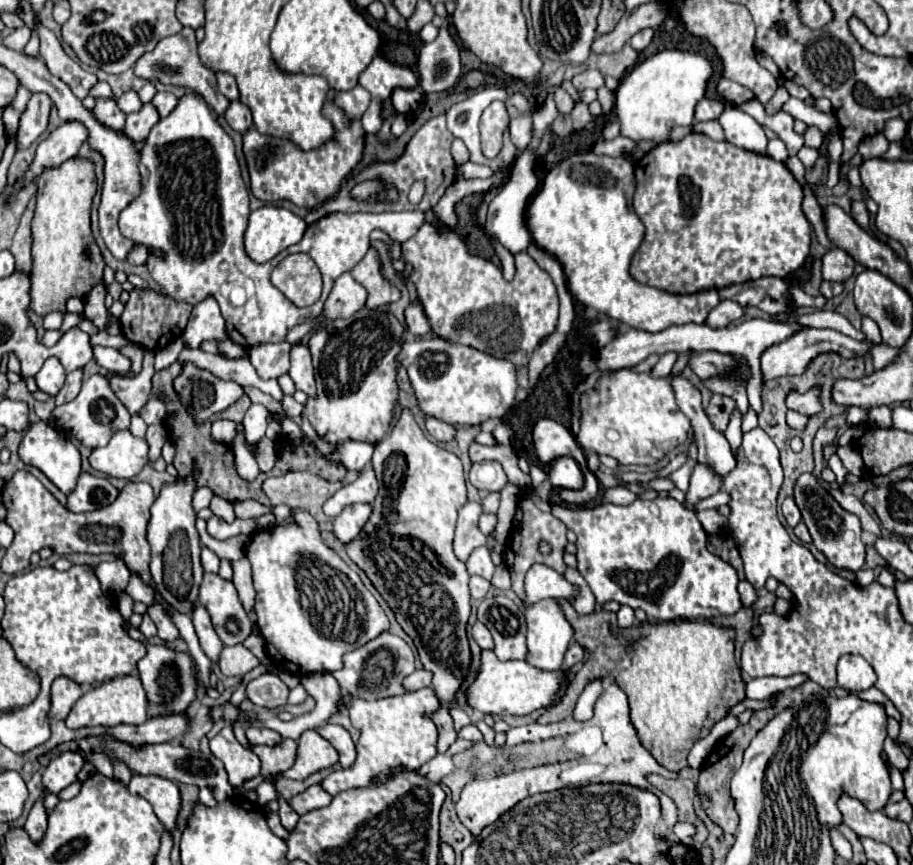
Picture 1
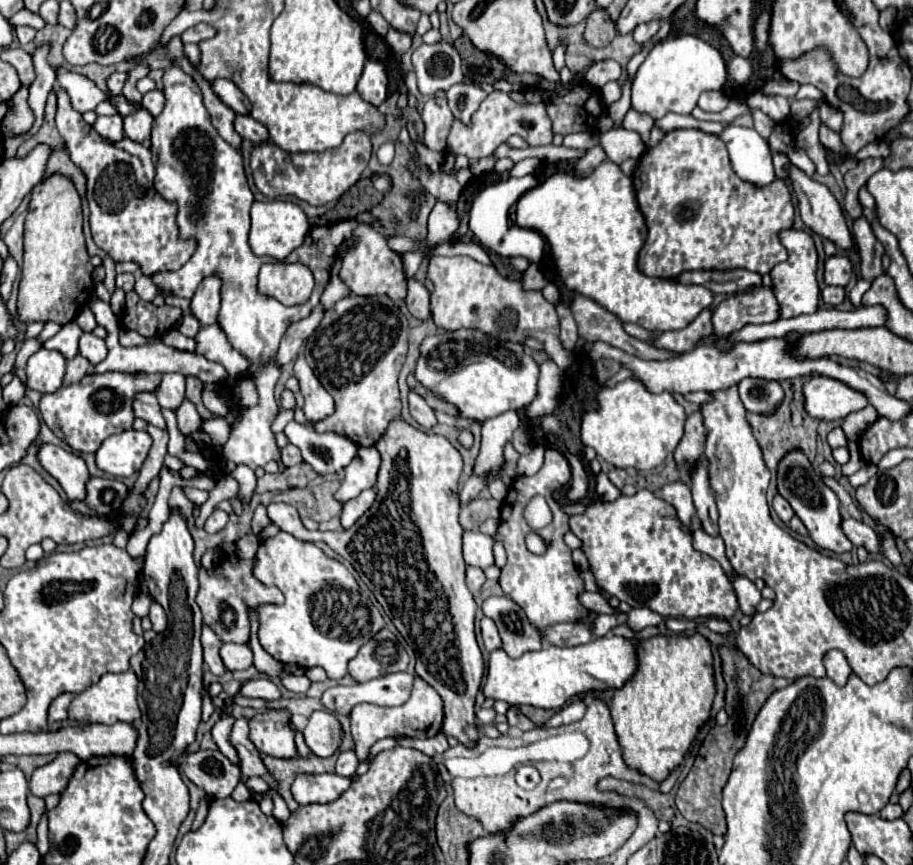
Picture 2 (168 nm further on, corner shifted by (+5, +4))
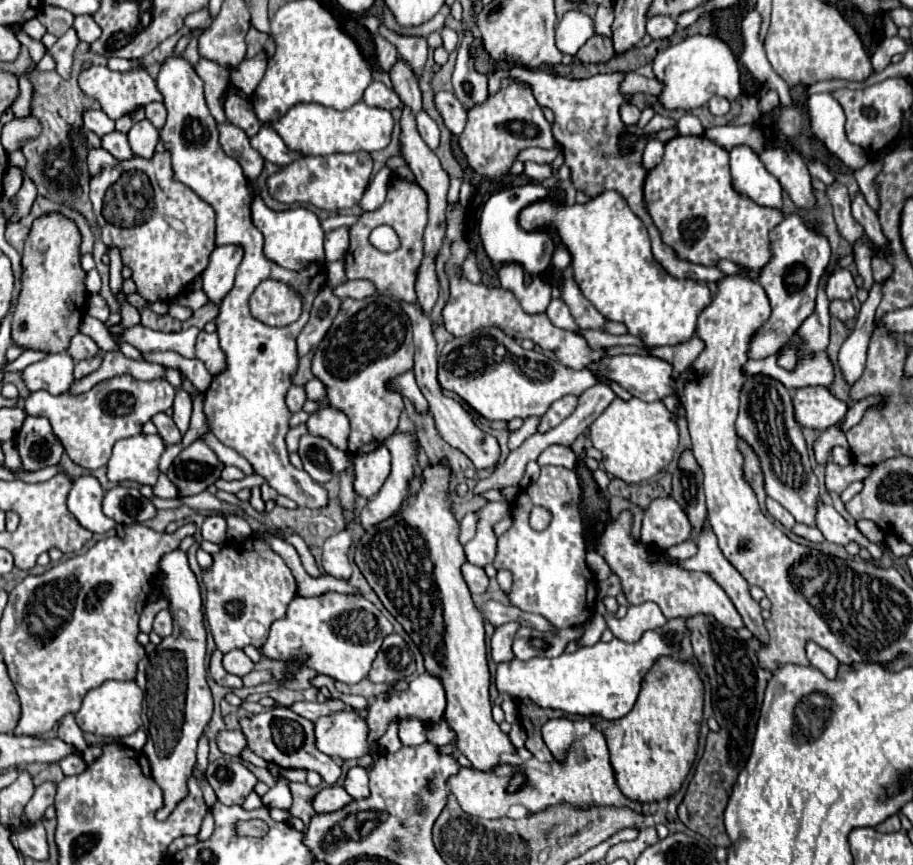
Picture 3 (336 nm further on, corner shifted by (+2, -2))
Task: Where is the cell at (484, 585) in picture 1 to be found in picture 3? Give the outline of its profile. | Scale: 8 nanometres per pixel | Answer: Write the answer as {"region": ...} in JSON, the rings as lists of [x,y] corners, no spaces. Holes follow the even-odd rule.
{"region":[[[466,562],[462,566],[462,574],[464,574],[464,580],[466,580],[466,584],[468,584],[468,588],[470,588],[472,594],[486,592],[486,588],[488,588],[488,576],[486,576],[484,568],[478,568],[478,566],[472,566],[470,562]]]}

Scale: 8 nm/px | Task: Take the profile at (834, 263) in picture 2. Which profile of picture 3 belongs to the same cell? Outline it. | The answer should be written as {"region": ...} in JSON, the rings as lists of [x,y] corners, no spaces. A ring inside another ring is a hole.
{"region":[[[836,268],[826,282],[828,300],[850,300],[856,294],[854,276],[846,268]]]}

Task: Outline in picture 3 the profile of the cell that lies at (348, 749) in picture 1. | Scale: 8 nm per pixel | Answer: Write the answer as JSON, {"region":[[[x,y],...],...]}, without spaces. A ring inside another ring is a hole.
{"region":[[[352,766],[346,774],[346,780],[344,780],[344,788],[346,792],[354,798],[354,800],[360,800],[360,798],[366,798],[370,792],[368,792],[368,772],[366,768],[362,766]]]}

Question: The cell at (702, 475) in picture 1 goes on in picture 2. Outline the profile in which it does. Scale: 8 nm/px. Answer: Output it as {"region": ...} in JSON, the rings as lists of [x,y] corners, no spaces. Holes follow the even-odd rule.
{"region":[[[683,482],[665,484],[665,486],[659,488],[659,498],[675,508],[675,516],[681,522],[681,530],[689,532],[691,530],[691,520],[695,516],[695,508],[693,508],[693,502],[691,502],[689,486],[683,486]]]}

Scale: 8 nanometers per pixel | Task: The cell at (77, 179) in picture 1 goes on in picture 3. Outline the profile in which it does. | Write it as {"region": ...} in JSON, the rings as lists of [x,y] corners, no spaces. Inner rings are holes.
{"region":[[[60,212],[38,216],[30,228],[22,254],[22,290],[12,314],[12,340],[18,346],[64,352],[86,314],[86,272],[80,266],[80,230]]]}

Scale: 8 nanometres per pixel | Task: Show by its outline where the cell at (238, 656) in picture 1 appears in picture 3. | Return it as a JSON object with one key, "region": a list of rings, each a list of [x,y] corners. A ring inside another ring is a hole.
{"region":[[[230,650],[228,654],[224,654],[224,668],[230,674],[244,676],[244,674],[252,672],[254,662],[244,654],[244,650]]]}

